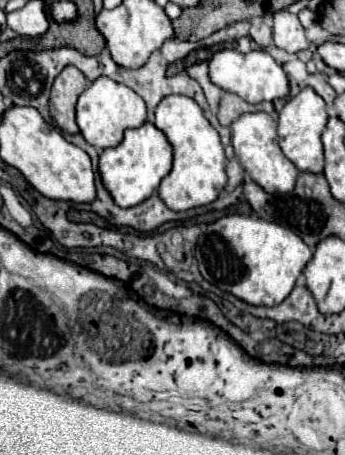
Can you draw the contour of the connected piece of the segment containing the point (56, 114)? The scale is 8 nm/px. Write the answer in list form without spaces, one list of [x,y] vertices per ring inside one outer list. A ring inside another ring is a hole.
[[[67,66],[53,82],[49,100],[51,118],[67,134],[79,132],[79,126],[75,122],[75,104],[85,88],[87,80],[75,66]]]

